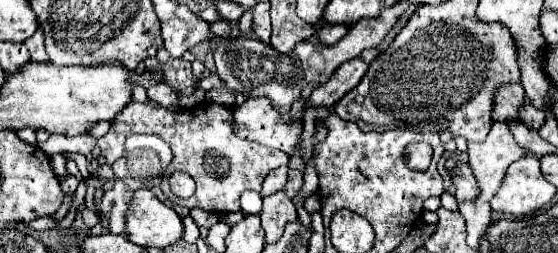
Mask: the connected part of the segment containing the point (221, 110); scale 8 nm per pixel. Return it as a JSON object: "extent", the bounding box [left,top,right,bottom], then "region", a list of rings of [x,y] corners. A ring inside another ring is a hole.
{"extent":[98,101,288,213],"region":[[[206,101],[192,111],[180,111],[172,113],[156,103],[128,103],[120,115],[112,121],[110,131],[98,139],[98,147],[102,151],[102,157],[108,165],[112,165],[116,159],[120,159],[120,153],[124,151],[124,139],[134,133],[152,133],[162,137],[174,151],[174,159],[164,171],[164,179],[160,183],[162,193],[172,201],[172,205],[184,205],[188,209],[200,207],[214,213],[224,211],[240,211],[240,195],[248,189],[260,191],[264,177],[282,167],[288,165],[288,155],[284,151],[276,151],[272,147],[264,147],[260,143],[240,139],[232,131],[232,109],[226,109],[218,103]],[[174,171],[184,171],[196,181],[196,193],[190,199],[178,199],[170,193],[168,177]]]}

